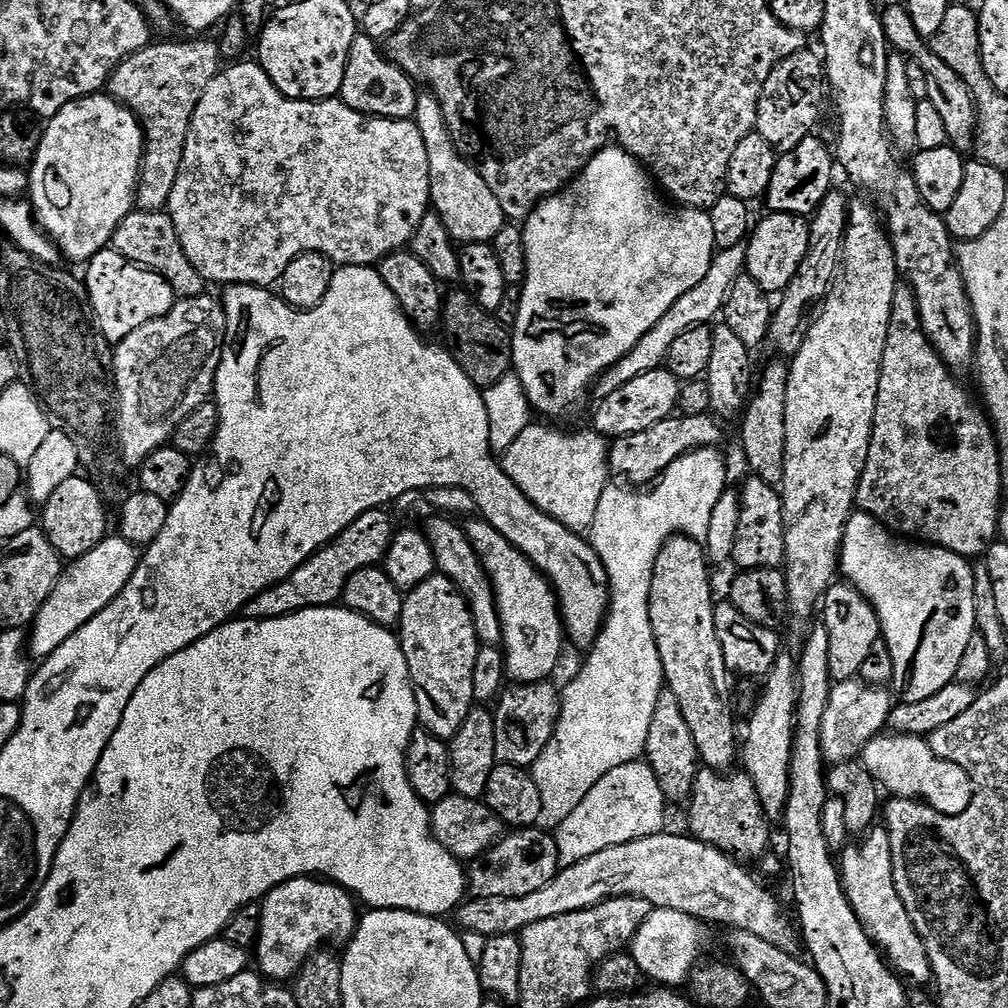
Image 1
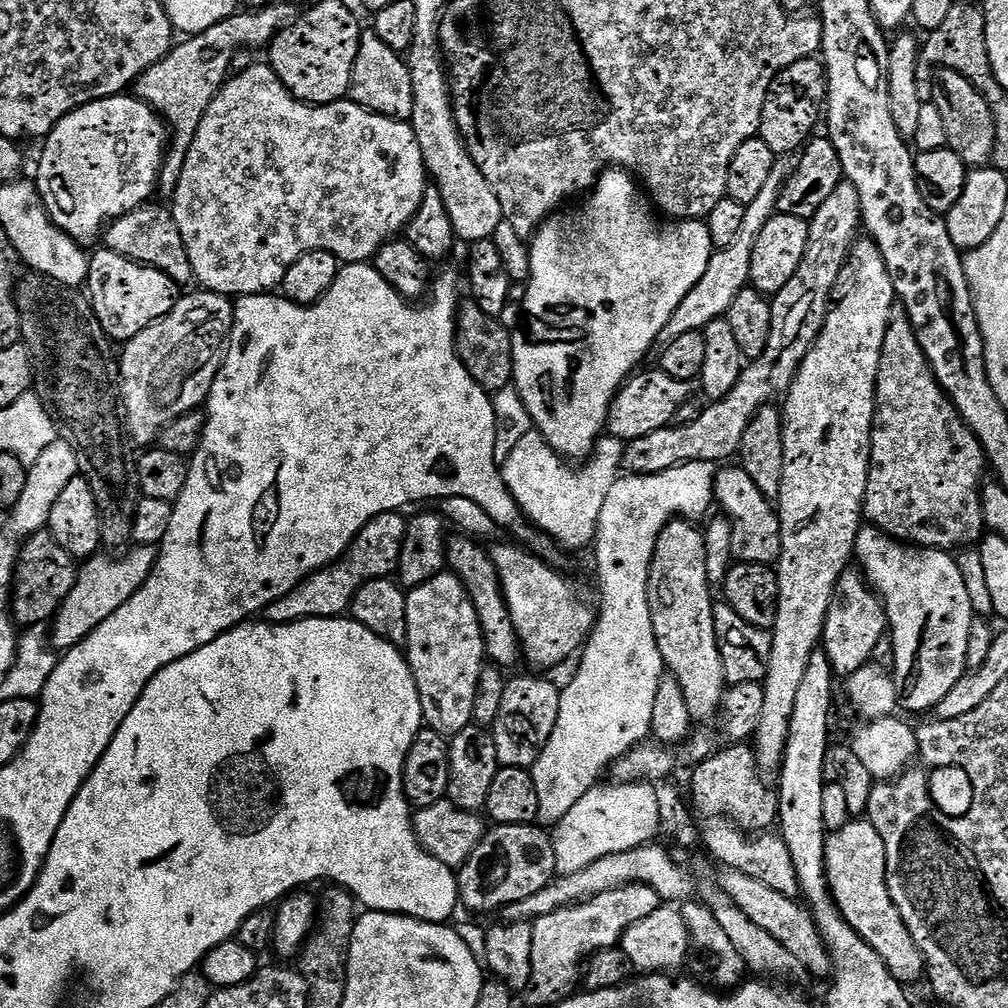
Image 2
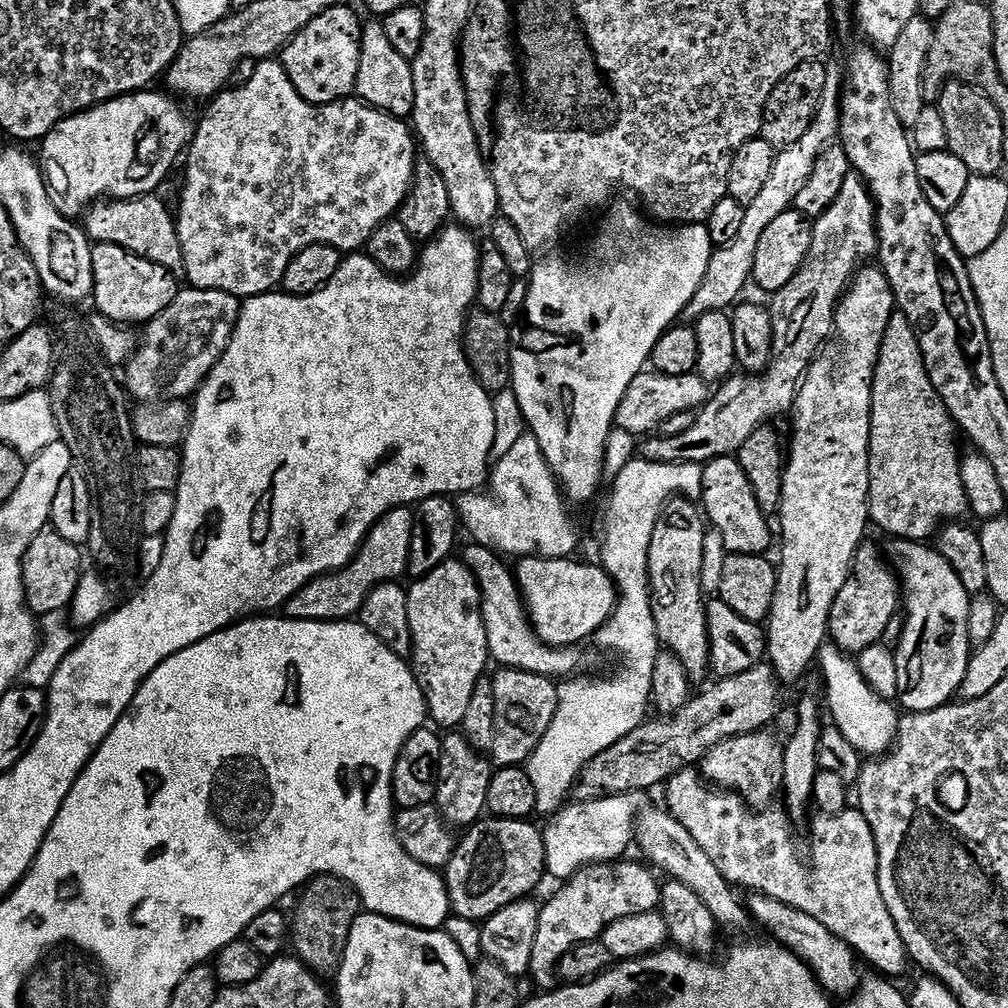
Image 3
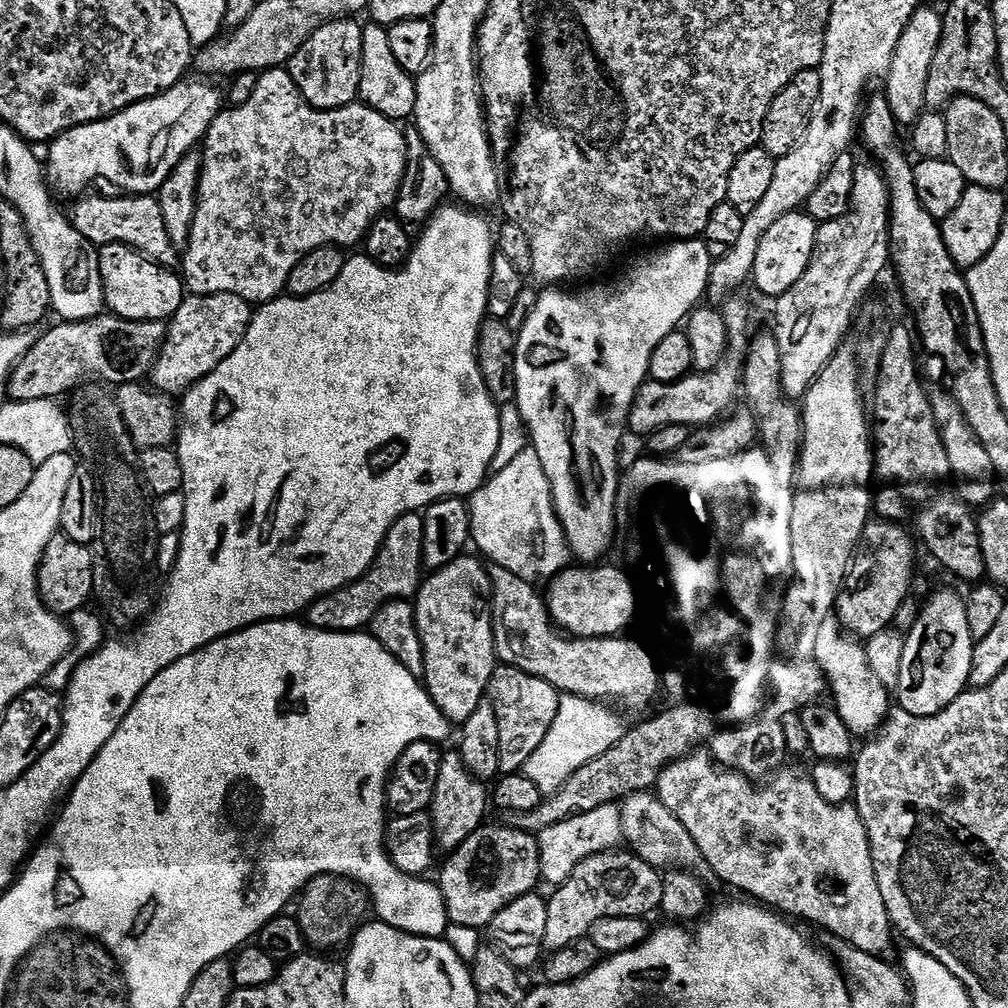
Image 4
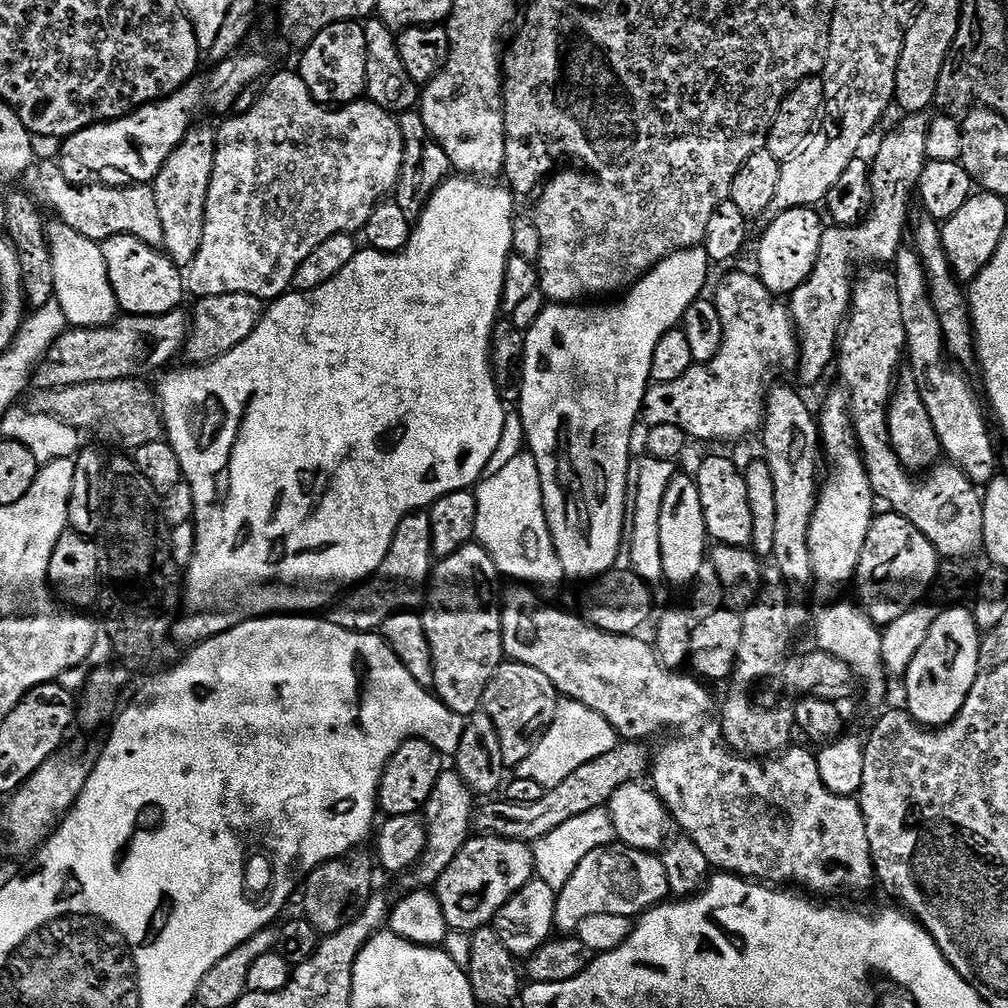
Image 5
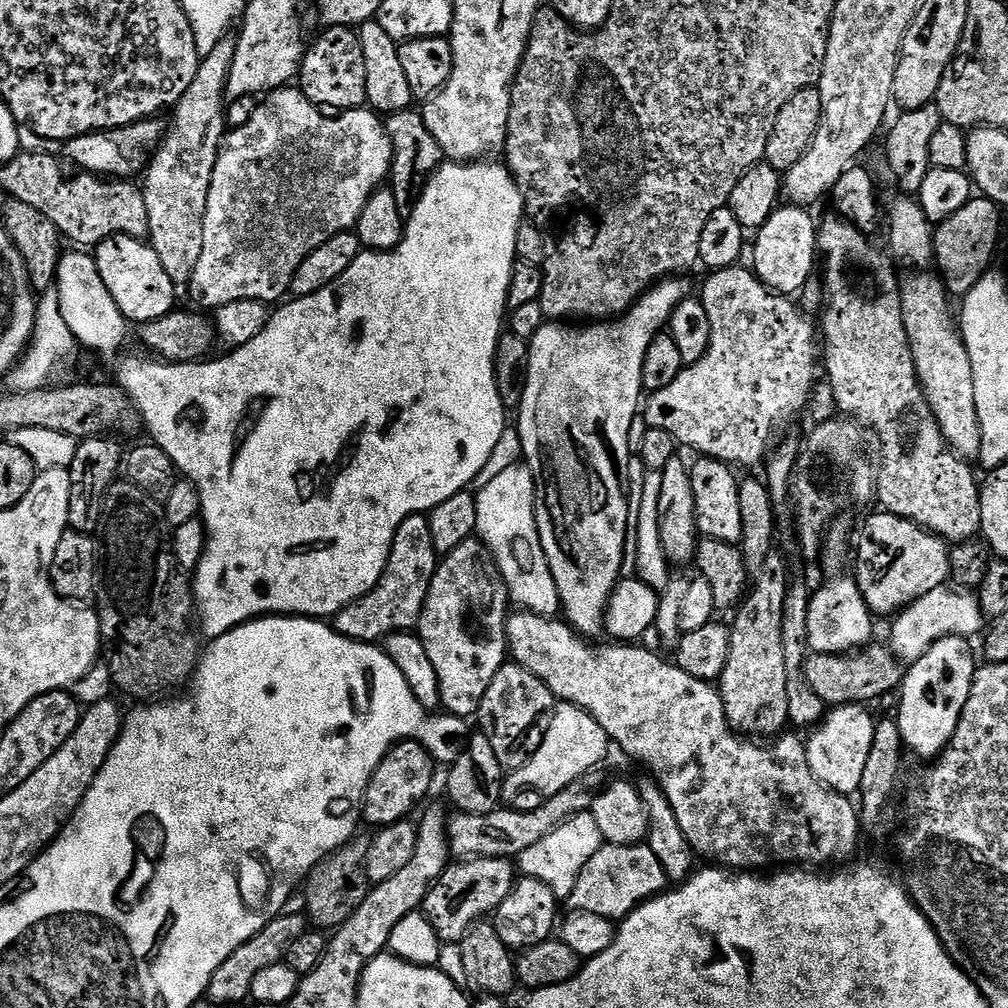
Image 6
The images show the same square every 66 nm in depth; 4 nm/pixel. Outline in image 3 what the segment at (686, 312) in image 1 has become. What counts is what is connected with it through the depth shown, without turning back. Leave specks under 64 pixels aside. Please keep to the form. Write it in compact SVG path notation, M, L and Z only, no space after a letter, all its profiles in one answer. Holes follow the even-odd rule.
M829 71L826 78L826 86L824 93L820 99L820 105L816 111L816 117L812 120L810 130L806 130L806 134L802 134L802 138L798 138L798 142L794 142L794 146L777 151L776 161L774 162L774 170L770 173L770 179L766 182L766 186L762 190L762 194L758 194L758 198L754 198L754 202L750 202L744 209L744 217L742 218L742 226L738 230L738 234L734 237L734 242L730 242L724 248L716 248L710 258L710 266L706 266L706 278L702 278L702 286L698 290L698 294L694 294L694 298L690 298L690 302L684 308L683 319L688 322L701 320L706 314L711 312L728 312L741 299L739 297L744 292L744 287L750 284L752 280L752 271L754 270L754 254L758 254L758 242L762 242L762 234L766 234L770 222L774 222L774 218L778 218L778 214L789 211L795 205L798 198L798 192L802 190L802 186L806 186L806 178L810 178L810 174L814 170L814 162L824 153L825 148L829 147L840 135L840 102L842 99L842 76L835 72Z

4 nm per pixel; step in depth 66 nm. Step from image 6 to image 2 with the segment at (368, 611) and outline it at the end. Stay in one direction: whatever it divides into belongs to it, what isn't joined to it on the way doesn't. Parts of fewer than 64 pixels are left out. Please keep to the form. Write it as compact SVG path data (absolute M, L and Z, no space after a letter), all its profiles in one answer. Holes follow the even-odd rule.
M403 511L378 514L354 538L354 542L335 564L312 572L290 594L278 598L266 610L269 624L293 624L296 620L310 618L340 618L351 609L354 596L371 580L389 579L399 569L402 554L402 538L406 538L408 520Z

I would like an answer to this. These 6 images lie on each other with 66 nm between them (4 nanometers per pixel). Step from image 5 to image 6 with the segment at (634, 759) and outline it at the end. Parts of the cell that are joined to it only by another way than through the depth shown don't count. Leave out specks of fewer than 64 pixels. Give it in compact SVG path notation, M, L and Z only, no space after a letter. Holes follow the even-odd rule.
M577 782L566 786L558 794L547 797L542 806L533 812L517 812L511 807L501 806L495 812L474 814L473 812L457 811L448 821L448 837L450 847L457 857L475 858L478 856L517 857L520 853L530 850L534 842L546 838L558 826L570 822L578 814L589 811L594 799L594 791L588 782Z

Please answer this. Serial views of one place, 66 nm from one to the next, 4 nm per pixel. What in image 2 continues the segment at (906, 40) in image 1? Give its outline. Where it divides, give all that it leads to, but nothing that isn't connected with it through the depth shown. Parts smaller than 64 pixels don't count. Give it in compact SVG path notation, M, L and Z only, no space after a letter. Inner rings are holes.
M948 68L939 69L933 77L932 103L938 106L945 123L948 148L957 153L968 167L987 167L996 145L992 105L966 78Z

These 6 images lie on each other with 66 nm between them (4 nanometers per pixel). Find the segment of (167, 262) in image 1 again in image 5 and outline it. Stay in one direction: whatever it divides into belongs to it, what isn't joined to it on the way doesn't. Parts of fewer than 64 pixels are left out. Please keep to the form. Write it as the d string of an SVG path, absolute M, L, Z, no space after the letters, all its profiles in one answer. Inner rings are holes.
M37 159L22 177L24 188L40 204L45 204L55 219L70 230L78 230L86 238L103 242L115 236L133 236L146 246L163 249L161 216L155 196L147 184L129 183L128 188L107 188L104 184L88 184L79 188L64 177L64 172L52 160Z

